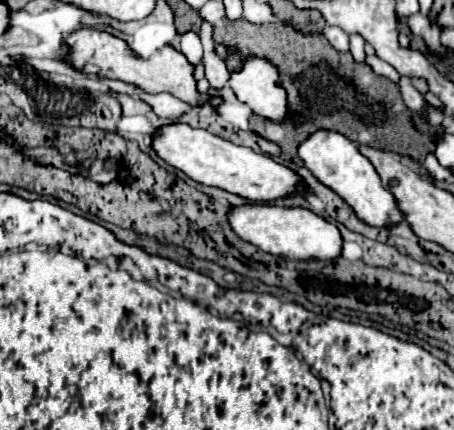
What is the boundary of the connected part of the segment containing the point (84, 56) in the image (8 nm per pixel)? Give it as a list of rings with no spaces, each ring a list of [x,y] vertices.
[[[81,28],[77,32],[73,32],[67,40],[67,44],[71,46],[71,64],[81,68],[83,64],[97,64],[101,68],[101,76],[105,78],[113,78],[113,80],[121,80],[121,82],[131,82],[137,84],[139,88],[143,88],[149,94],[159,94],[159,92],[169,92],[175,98],[193,104],[193,106],[203,106],[207,102],[211,104],[221,104],[219,98],[209,98],[209,96],[201,96],[195,88],[195,78],[193,78],[193,66],[187,62],[187,58],[173,50],[171,46],[165,46],[161,50],[157,50],[151,58],[139,58],[133,56],[133,52],[129,52],[127,44],[107,32],[99,32],[95,28]]]

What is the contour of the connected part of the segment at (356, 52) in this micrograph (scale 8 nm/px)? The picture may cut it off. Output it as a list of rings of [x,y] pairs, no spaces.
[[[351,36],[351,56],[355,62],[365,62],[365,46],[363,46],[363,38],[361,36]]]

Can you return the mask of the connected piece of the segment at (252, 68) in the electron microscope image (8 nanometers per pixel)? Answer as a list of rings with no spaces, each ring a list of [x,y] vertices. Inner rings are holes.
[[[247,58],[243,68],[231,74],[229,86],[253,114],[275,122],[283,122],[289,116],[285,90],[279,84],[277,68],[269,60]]]

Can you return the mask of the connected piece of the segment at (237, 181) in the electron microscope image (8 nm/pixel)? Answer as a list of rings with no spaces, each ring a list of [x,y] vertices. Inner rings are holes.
[[[189,124],[163,126],[153,138],[151,146],[159,154],[159,158],[163,158],[173,168],[185,172],[191,180],[205,186],[223,188],[231,194],[247,198],[249,202],[273,202],[277,198],[307,192],[303,178],[291,168],[277,164],[271,156],[257,154],[251,148],[237,146],[201,128],[191,128]]]

